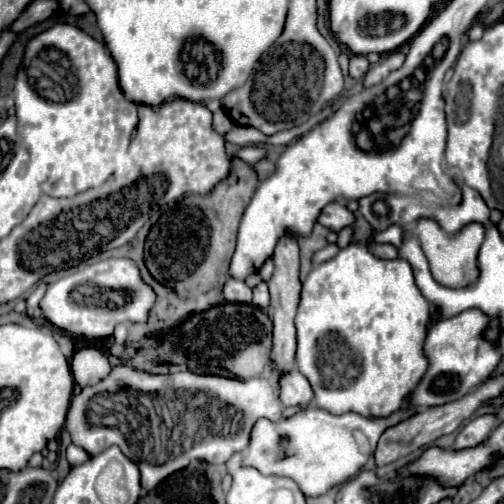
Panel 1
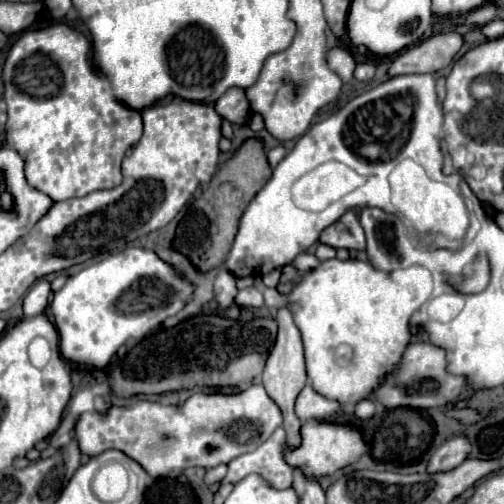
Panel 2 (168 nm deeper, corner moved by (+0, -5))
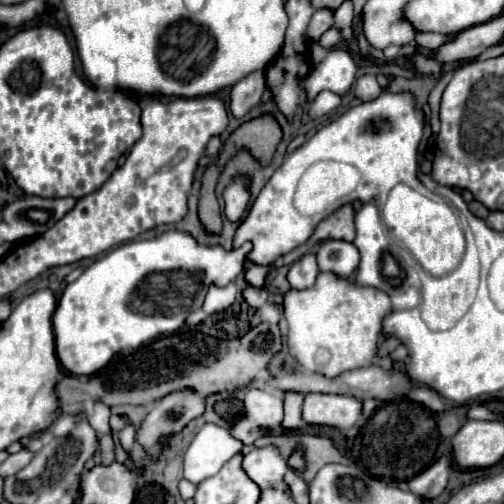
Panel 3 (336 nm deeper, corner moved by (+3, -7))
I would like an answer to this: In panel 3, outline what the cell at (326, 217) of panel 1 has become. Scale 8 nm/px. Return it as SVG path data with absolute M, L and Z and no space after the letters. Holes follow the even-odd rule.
M347 203L343 207L339 207L337 211L333 211L327 219L323 219L313 237L305 243L305 249L311 247L313 243L317 241L323 241L323 239L343 239L343 241L353 241L355 239L355 225L353 225L353 205Z

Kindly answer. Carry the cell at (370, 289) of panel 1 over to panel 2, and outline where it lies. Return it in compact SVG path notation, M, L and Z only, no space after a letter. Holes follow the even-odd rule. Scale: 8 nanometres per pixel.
M328 259L322 261L310 273L306 273L288 295L280 295L275 288L264 289L264 301L266 307L290 307L294 311L296 325L304 341L306 373L312 387L320 395L340 401L340 407L348 407L356 405L362 399L372 399L372 385L380 381L380 373L384 373L384 369L392 369L392 365L400 361L404 349L410 345L412 339L410 317L424 301L430 299L430 293L432 293L430 271L420 265L384 273L372 267L370 261Z

